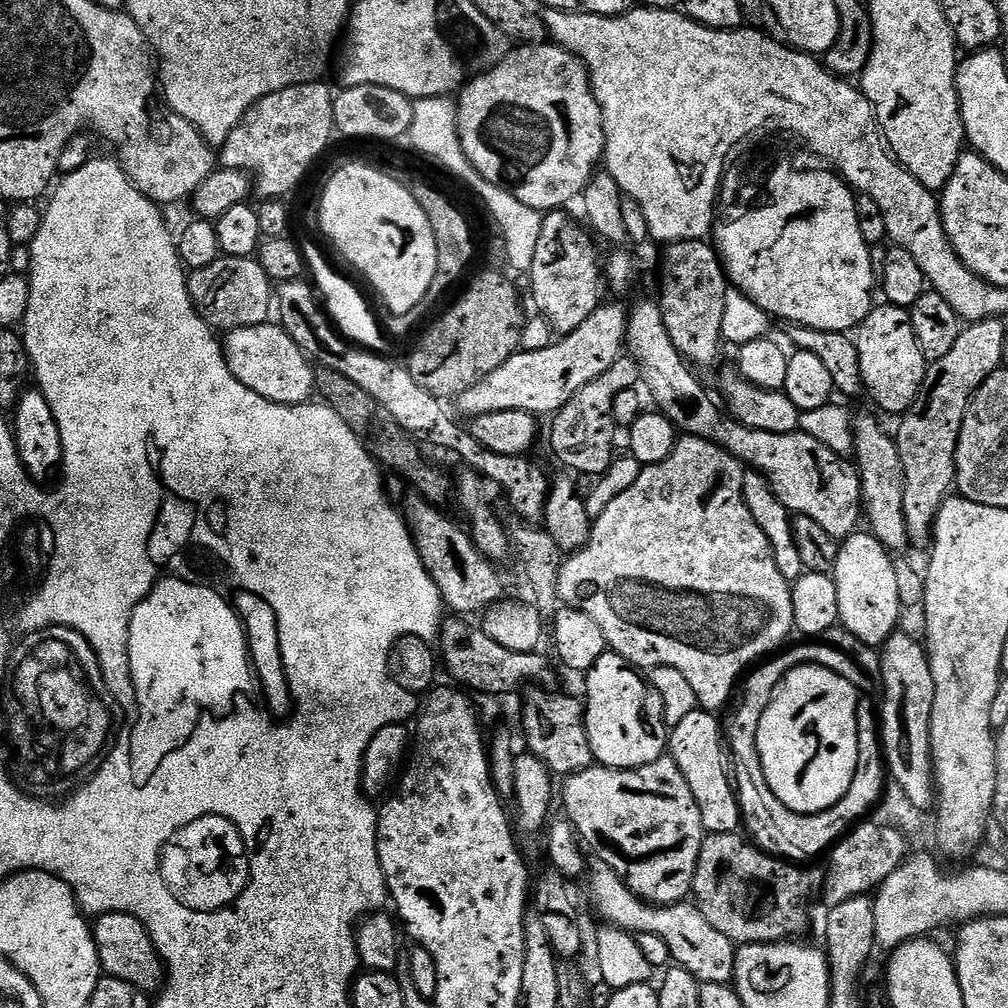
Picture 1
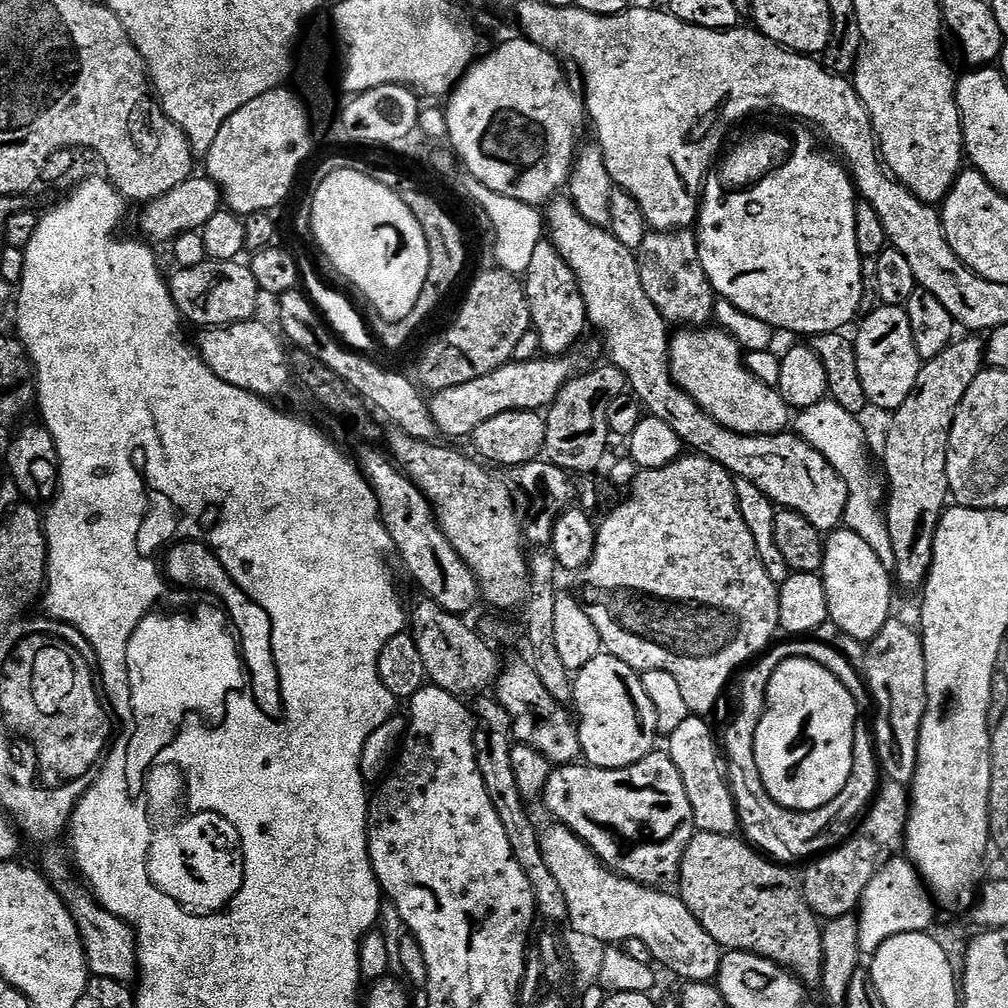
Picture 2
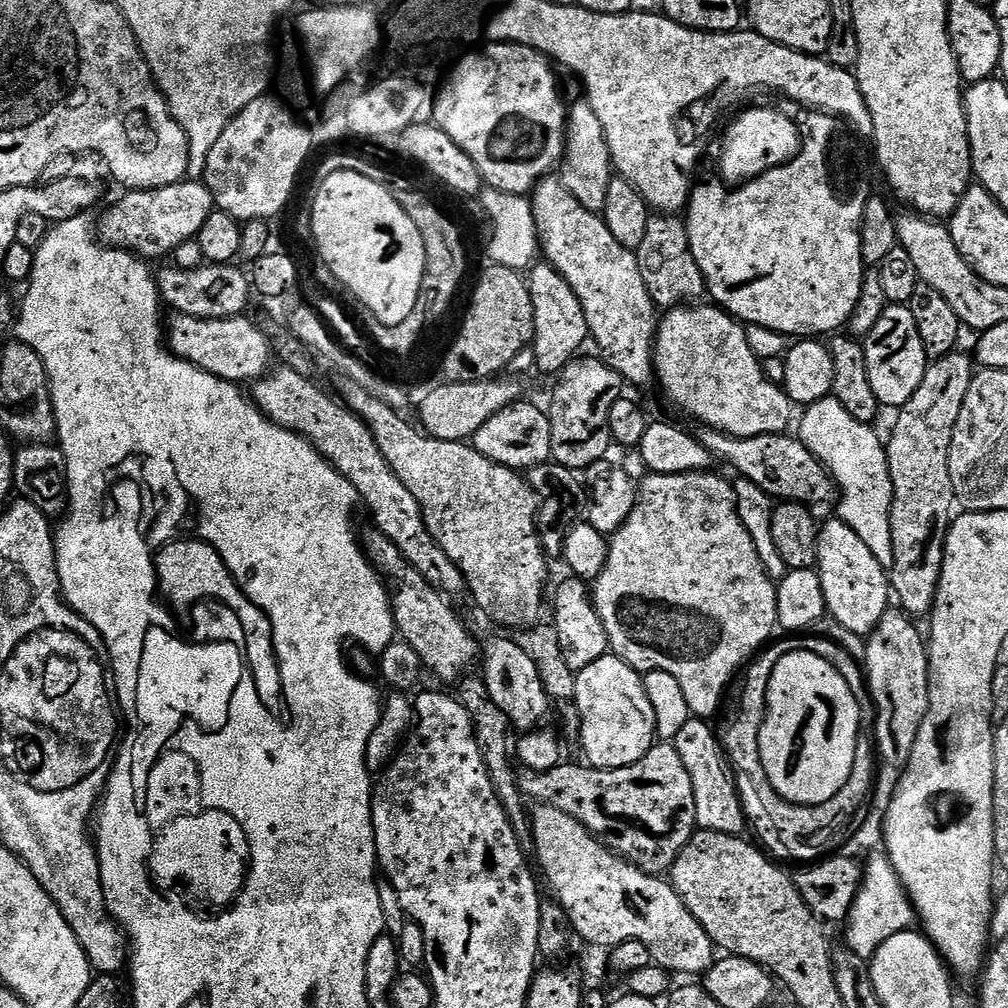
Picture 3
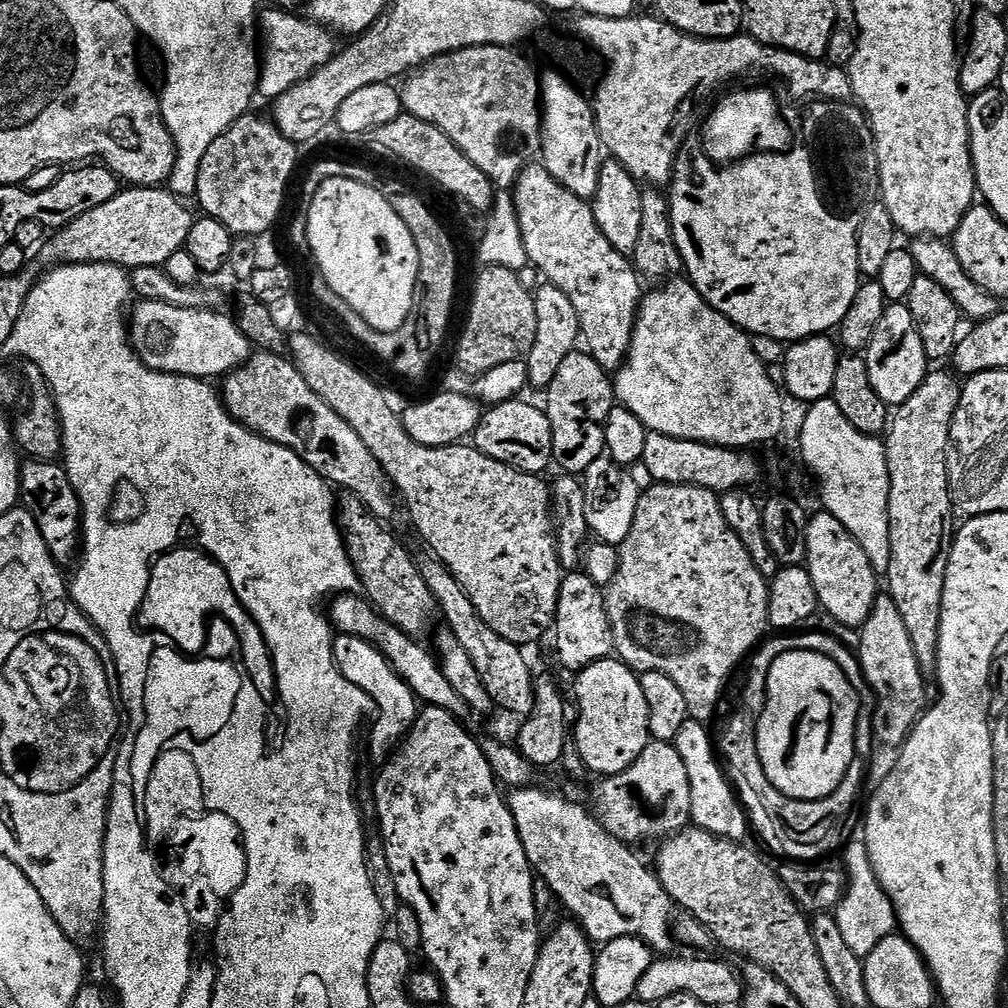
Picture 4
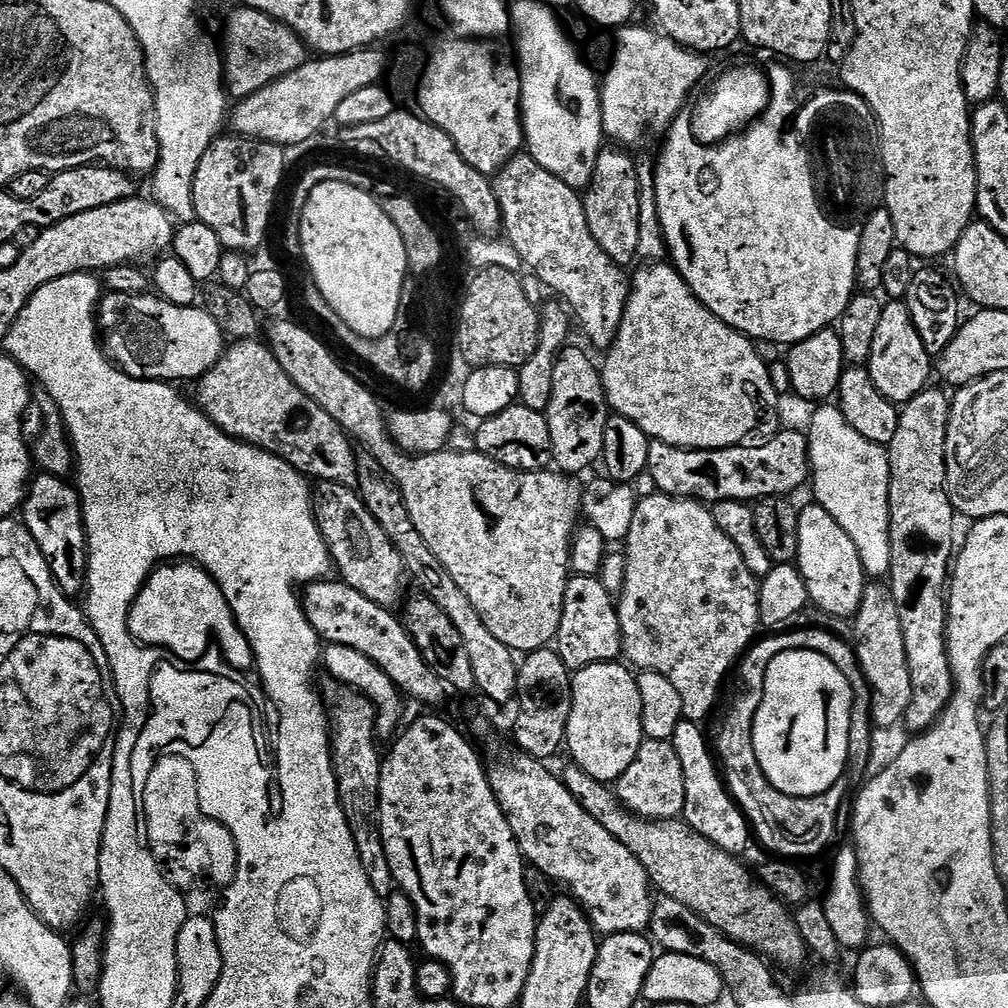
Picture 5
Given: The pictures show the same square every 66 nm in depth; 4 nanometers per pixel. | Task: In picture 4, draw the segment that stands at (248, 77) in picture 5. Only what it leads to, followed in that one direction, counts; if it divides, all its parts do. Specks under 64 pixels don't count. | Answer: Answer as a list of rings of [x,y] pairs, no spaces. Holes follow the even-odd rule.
[[[276,6],[266,8],[258,16],[260,32],[264,35],[264,56],[262,52],[258,92],[261,97],[267,92],[276,92],[281,96],[294,85],[309,80],[320,68],[325,68],[335,59],[338,55],[337,37],[315,19],[303,20],[295,11],[281,10]]]

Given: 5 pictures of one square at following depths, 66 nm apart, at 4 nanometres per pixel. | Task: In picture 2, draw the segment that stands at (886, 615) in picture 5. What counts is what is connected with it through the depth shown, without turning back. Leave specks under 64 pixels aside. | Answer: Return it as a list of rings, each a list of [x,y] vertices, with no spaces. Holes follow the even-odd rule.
[[[893,618],[882,626],[882,630],[870,641],[872,648],[872,669],[866,672],[866,688],[876,699],[880,707],[880,717],[876,720],[876,751],[878,763],[883,775],[889,781],[902,785],[911,785],[912,779],[916,777],[916,766],[918,764],[918,746],[920,745],[920,727],[926,714],[928,695],[926,694],[926,654],[924,653],[924,642],[921,633],[915,627],[903,624],[899,618]]]

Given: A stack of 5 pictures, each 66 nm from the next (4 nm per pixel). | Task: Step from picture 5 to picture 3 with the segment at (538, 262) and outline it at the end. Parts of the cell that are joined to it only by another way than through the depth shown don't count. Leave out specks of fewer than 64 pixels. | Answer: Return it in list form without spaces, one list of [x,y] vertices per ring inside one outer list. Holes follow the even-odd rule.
[[[556,178],[541,180],[530,196],[539,232],[539,247],[543,254],[548,255],[545,256],[547,263],[567,278],[574,294],[582,302],[588,334],[591,343],[596,343],[599,358],[623,376],[629,385],[653,383],[658,308],[650,298],[650,290],[646,290],[646,282],[642,282],[642,270],[638,270],[636,253],[622,246],[622,242],[610,234],[603,215],[586,210],[586,206],[582,206],[582,202],[578,202],[578,198],[574,198],[574,194],[570,194],[559,179],[552,179]]]

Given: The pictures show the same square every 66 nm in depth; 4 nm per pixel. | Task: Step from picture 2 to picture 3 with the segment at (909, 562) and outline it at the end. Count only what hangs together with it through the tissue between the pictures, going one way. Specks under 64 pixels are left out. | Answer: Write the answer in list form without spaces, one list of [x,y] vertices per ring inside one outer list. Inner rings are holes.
[[[960,350],[933,359],[910,402],[899,409],[897,416],[900,417],[892,428],[892,437],[886,440],[890,478],[893,480],[893,502],[889,514],[894,560],[890,569],[890,588],[895,599],[896,596],[900,599],[899,607],[912,618],[927,617],[936,601],[944,543],[954,516],[948,461],[952,431],[973,375],[973,357],[963,356]]]

